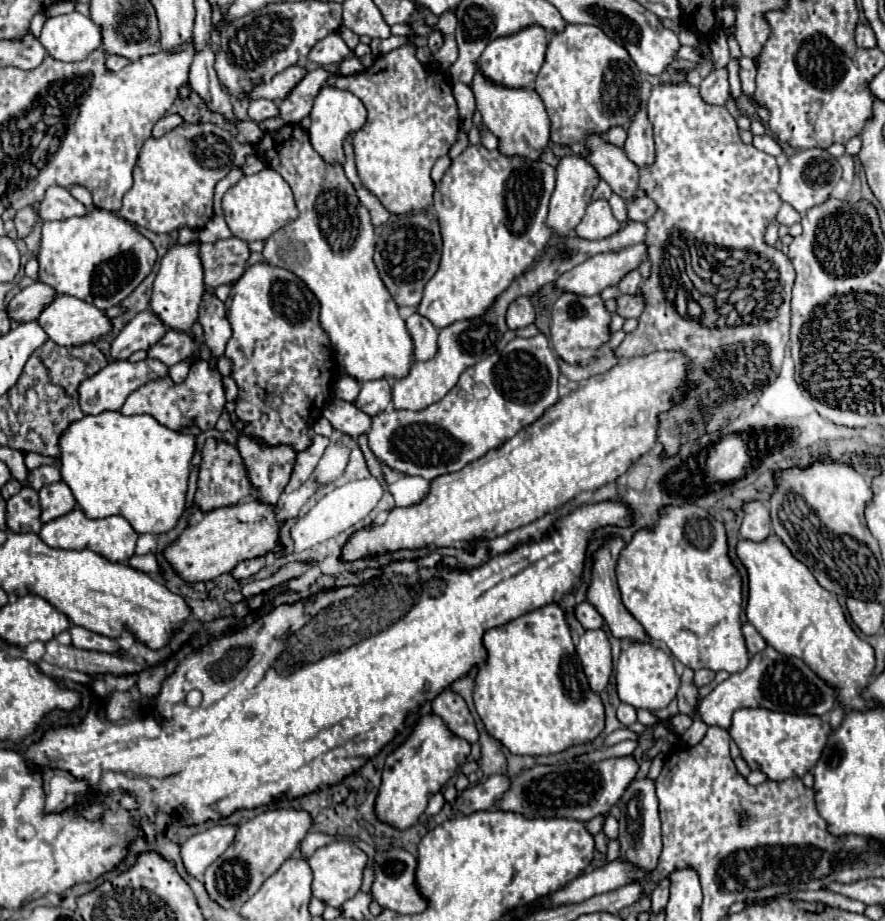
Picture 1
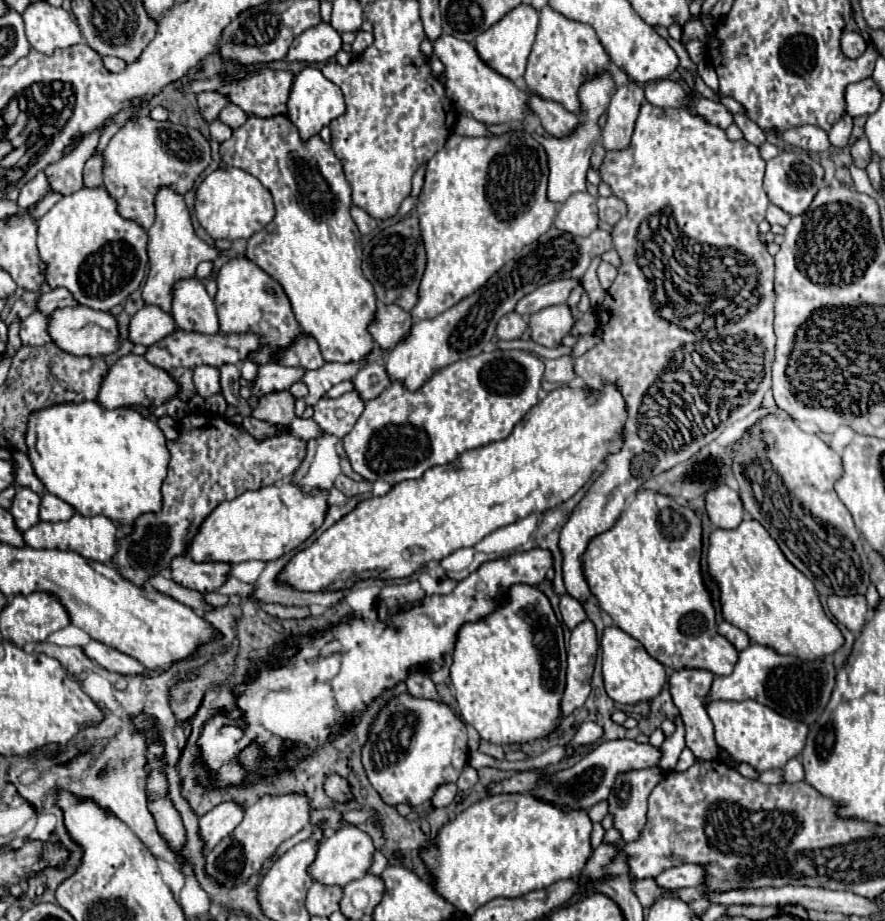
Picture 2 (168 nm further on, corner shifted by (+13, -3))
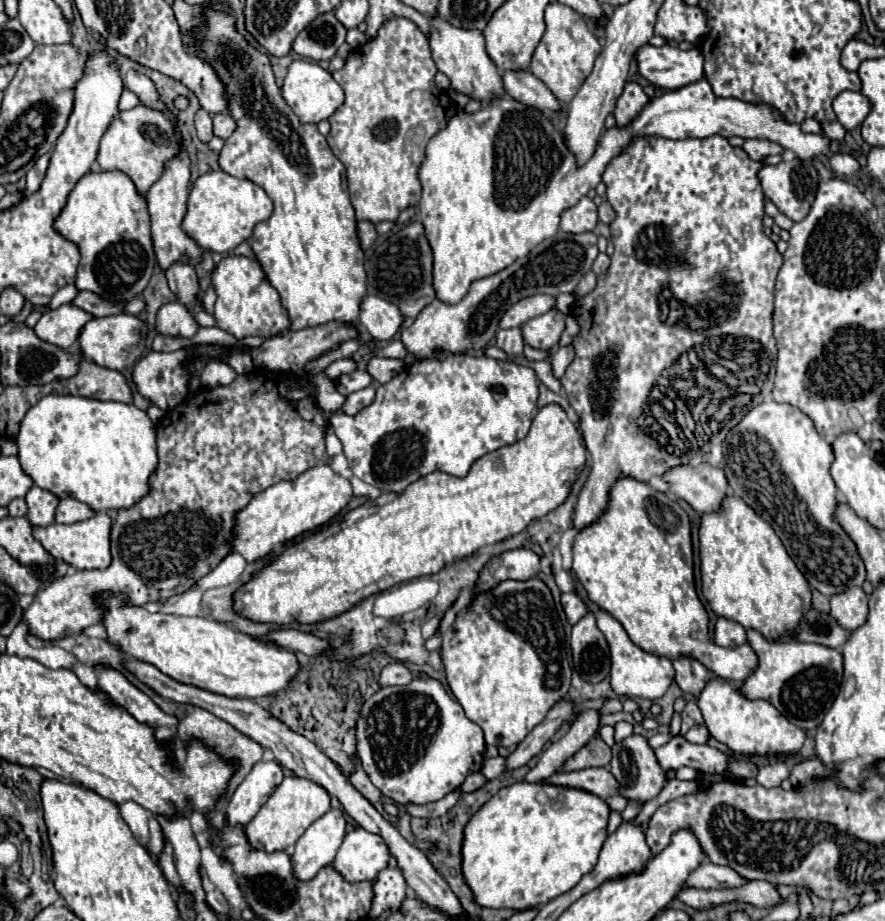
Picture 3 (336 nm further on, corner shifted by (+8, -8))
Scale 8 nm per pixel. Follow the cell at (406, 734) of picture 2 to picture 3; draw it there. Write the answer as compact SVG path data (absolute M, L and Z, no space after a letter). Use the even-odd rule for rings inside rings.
M416 676L406 688L384 686L362 706L356 724L358 756L362 770L370 776L372 784L396 804L428 804L444 798L448 792L460 788L460 784L472 772L480 770L482 754L486 748L482 728L466 718L462 706L444 690L438 680Z

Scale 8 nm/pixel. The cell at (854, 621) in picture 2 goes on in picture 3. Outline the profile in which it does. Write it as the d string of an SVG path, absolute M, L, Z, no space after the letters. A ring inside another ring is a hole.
M848 588L846 592L830 598L830 614L844 628L854 632L868 618L868 596L862 588Z

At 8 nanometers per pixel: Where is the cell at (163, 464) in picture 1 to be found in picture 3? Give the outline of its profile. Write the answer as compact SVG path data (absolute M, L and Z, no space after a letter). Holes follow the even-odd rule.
M60 394L44 396L26 412L16 436L16 444L22 470L32 476L36 486L52 492L58 498L76 498L88 504L94 512L136 506L150 492L150 476L158 466L156 426L146 412L124 402L102 402Z

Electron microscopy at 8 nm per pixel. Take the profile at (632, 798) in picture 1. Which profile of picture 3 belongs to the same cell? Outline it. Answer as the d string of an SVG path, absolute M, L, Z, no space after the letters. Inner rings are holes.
M628 736L626 740L614 744L612 748L612 760L610 760L610 772L620 784L620 796L624 796L628 802L648 802L656 798L662 788L668 784L666 772L660 768L654 750L648 746L644 736Z

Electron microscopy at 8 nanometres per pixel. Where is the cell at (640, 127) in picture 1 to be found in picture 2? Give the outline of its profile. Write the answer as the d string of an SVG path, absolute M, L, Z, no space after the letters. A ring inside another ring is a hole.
M633 81L615 91L607 109L607 123L601 135L601 145L607 151L625 149L629 145L641 103L643 89Z

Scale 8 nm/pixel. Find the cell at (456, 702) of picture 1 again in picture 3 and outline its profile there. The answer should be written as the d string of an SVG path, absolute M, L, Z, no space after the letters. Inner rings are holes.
M392 662L388 664L384 670L382 670L382 676L380 676L380 684L386 686L386 684L392 684L392 686L406 686L414 680L414 674L404 666L404 664L398 664L398 662Z

